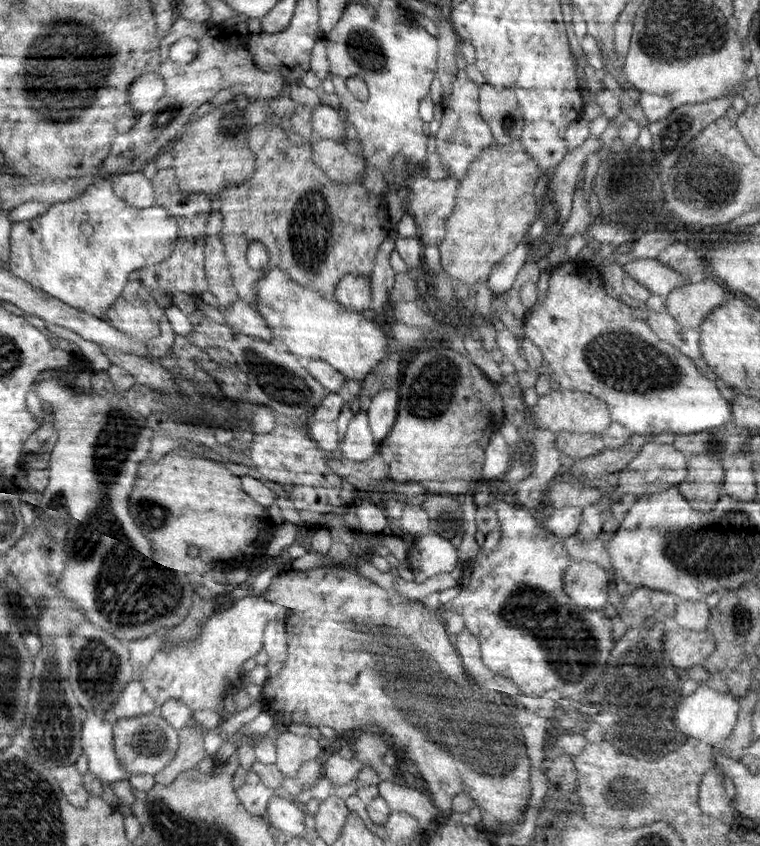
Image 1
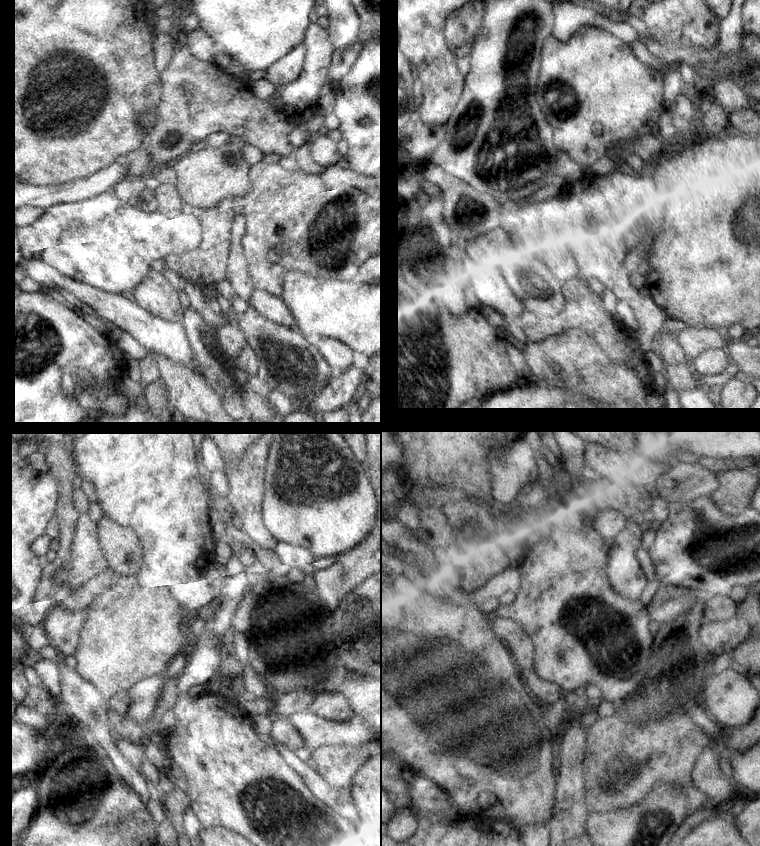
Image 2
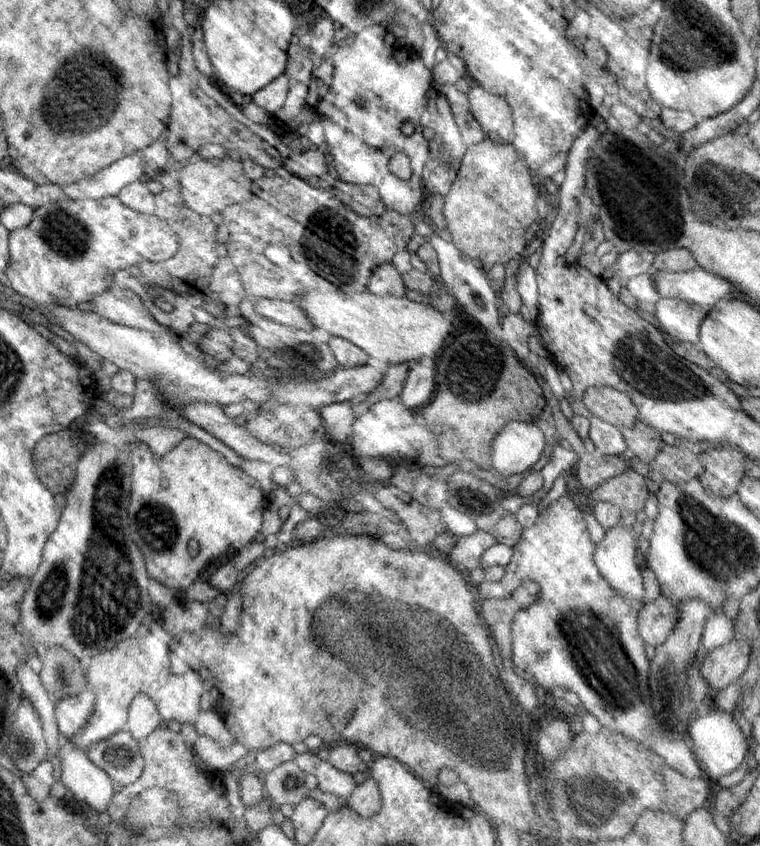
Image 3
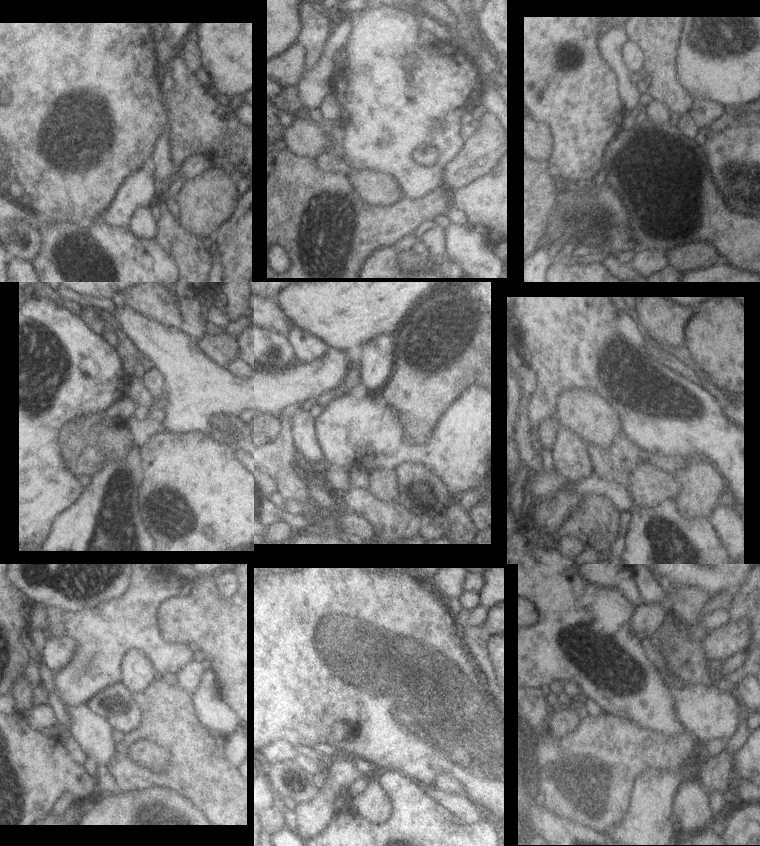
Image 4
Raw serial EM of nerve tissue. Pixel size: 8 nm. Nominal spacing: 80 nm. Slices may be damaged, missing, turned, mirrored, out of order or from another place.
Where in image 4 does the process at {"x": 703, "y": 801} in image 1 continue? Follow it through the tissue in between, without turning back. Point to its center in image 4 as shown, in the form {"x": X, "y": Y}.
{"x": 692, "y": 806}

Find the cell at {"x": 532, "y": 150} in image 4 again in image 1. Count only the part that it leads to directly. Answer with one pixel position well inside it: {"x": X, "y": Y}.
{"x": 502, "y": 111}

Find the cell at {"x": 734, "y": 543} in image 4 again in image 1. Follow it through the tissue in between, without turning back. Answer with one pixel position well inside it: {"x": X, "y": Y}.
{"x": 740, "y": 481}

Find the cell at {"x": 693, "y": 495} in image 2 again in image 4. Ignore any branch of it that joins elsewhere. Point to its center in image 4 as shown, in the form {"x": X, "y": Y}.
{"x": 649, "y": 486}

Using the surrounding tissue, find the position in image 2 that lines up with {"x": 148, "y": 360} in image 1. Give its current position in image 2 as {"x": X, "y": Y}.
{"x": 172, "y": 346}

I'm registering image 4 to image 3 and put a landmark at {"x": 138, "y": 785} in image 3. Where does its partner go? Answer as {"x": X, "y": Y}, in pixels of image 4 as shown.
{"x": 137, "y": 735}

